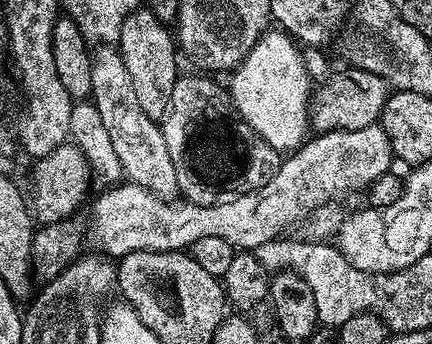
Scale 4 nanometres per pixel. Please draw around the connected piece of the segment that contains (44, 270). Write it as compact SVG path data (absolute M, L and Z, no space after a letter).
M376 123L369 127L361 127L357 131L334 129L331 133L321 133L303 142L291 157L282 162L279 170L257 191L249 191L240 197L231 197L216 205L195 205L186 199L168 199L150 193L145 187L130 183L119 183L108 193L103 193L95 202L92 200L91 214L87 217L87 225L80 219L54 221L52 225L44 225L34 230L31 238L31 268L40 282L52 281L62 273L76 257L84 252L83 244L99 245L98 252L111 259L118 259L133 251L183 251L197 239L206 239L208 235L217 235L234 245L239 251L258 251L262 245L282 238L290 225L306 222L307 218L320 209L322 205L334 202L335 197L342 193L351 193L354 189L364 190L372 185L379 176L385 175L392 168L393 154L389 135L385 135L382 124Z

